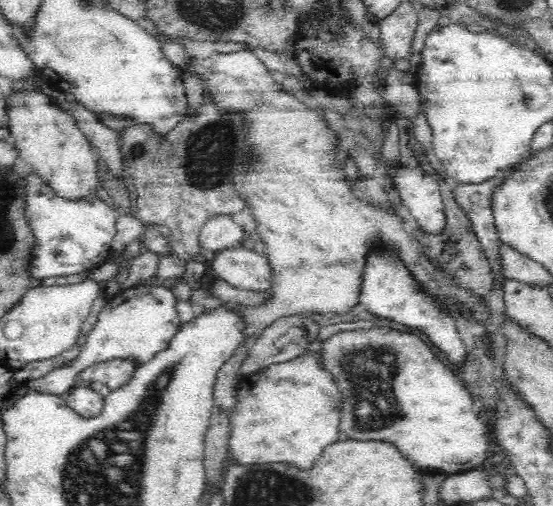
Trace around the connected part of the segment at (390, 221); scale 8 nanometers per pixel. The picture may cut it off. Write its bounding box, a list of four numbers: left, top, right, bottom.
[190,49,496,419]

